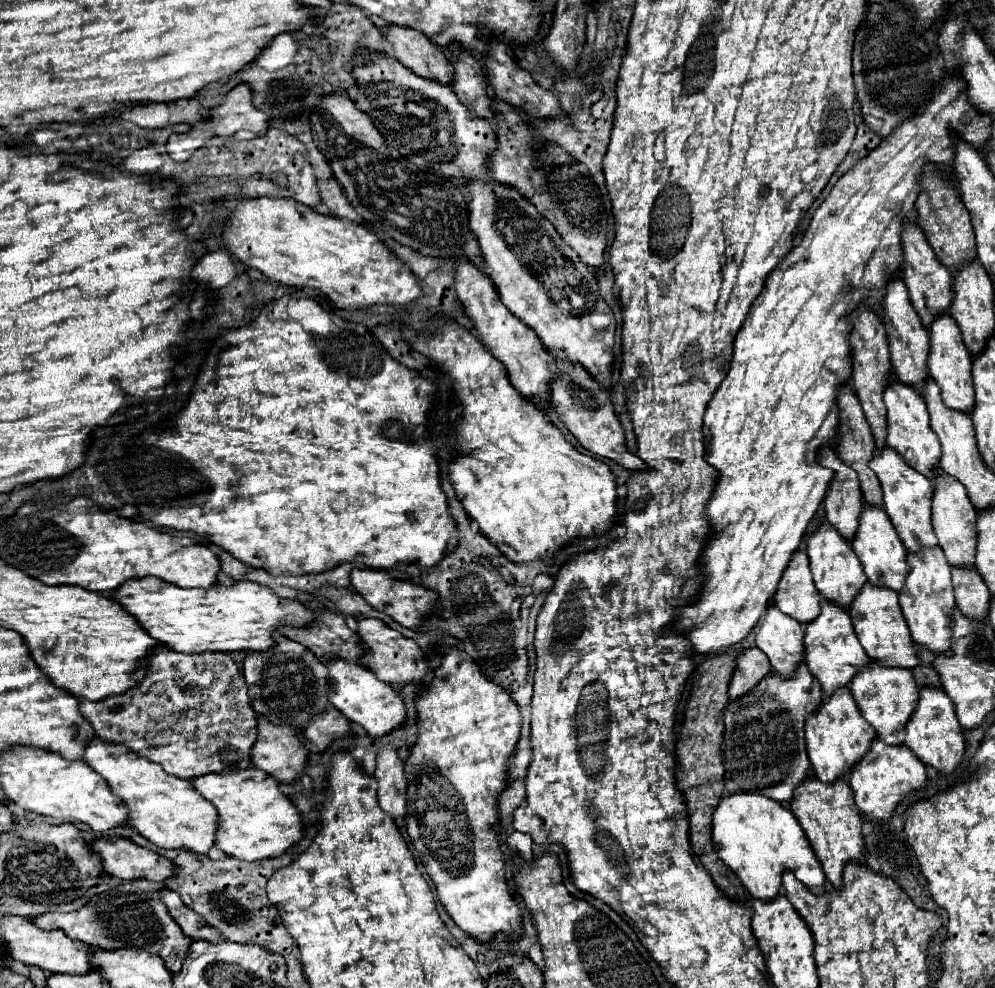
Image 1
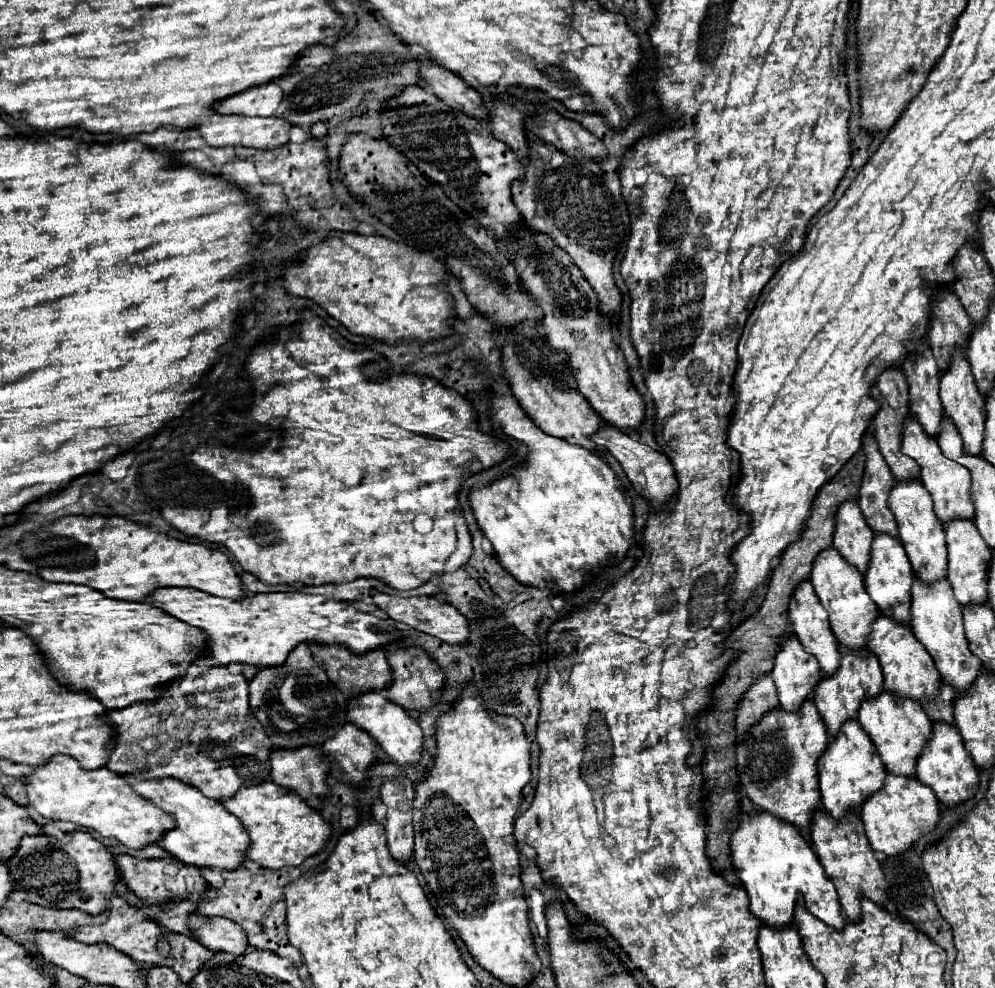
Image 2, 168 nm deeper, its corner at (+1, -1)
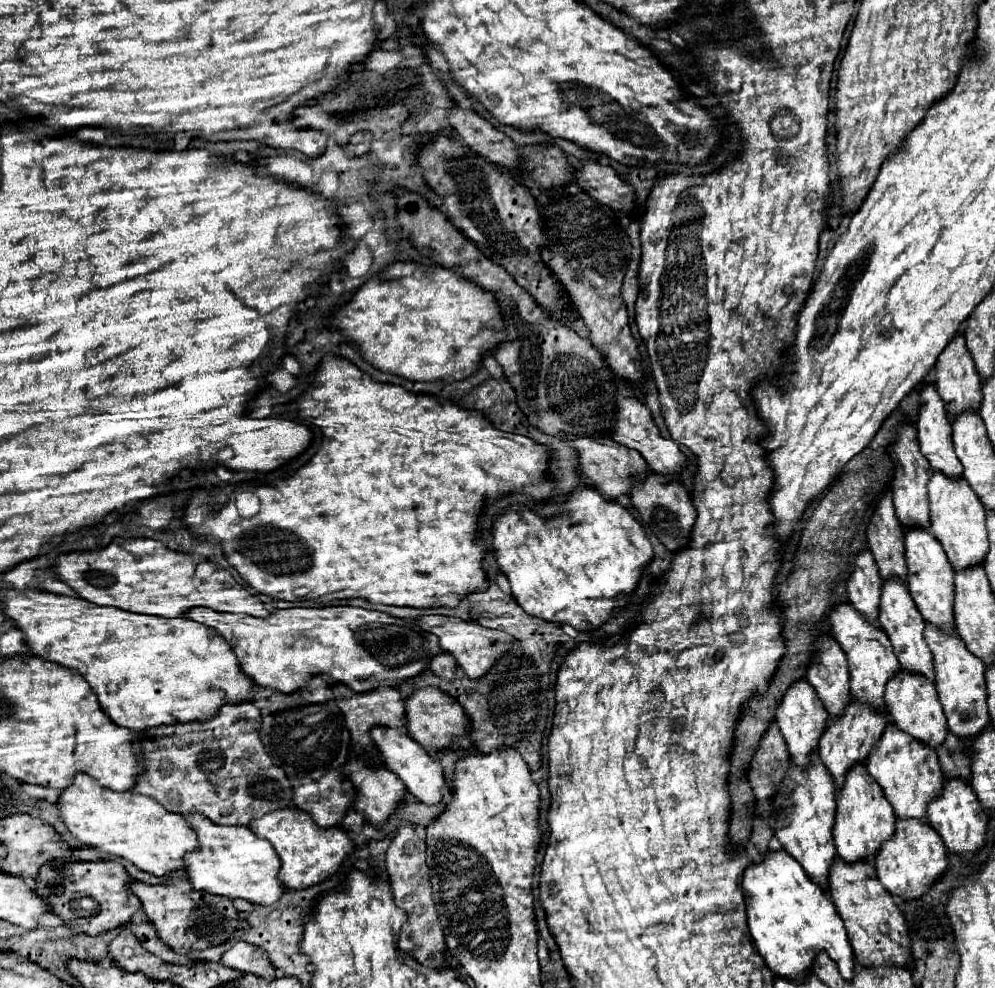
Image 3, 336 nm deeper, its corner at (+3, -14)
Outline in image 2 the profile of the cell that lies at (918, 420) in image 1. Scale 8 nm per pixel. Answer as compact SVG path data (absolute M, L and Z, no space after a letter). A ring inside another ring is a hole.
M908 419L904 423L902 451L914 457L914 461L918 461L918 465L922 467L922 477L920 477L922 485L932 495L934 513L942 523L950 523L954 519L968 519L968 521L974 519L974 505L970 499L970 471L964 465L958 465L956 461L944 457L942 451L938 449L938 443L932 437L928 437L920 427L920 423L914 419Z

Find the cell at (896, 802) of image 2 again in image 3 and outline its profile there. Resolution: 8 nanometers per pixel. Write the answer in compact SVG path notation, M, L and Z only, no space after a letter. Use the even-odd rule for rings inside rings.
M896 818L894 836L882 842L874 856L874 864L878 880L890 894L898 894L904 900L912 900L928 892L928 886L946 870L946 846L928 822L918 818Z

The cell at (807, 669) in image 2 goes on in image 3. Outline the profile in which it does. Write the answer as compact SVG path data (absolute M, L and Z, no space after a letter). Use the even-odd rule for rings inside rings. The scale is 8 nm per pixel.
M796 680L792 682L792 686L784 692L784 696L780 698L778 706L776 706L776 722L780 732L784 734L784 740L788 744L788 752L790 758L798 764L804 766L808 762L808 756L812 750L818 748L818 740L826 728L830 714L824 710L820 698L816 696L816 690L812 690L808 680Z

